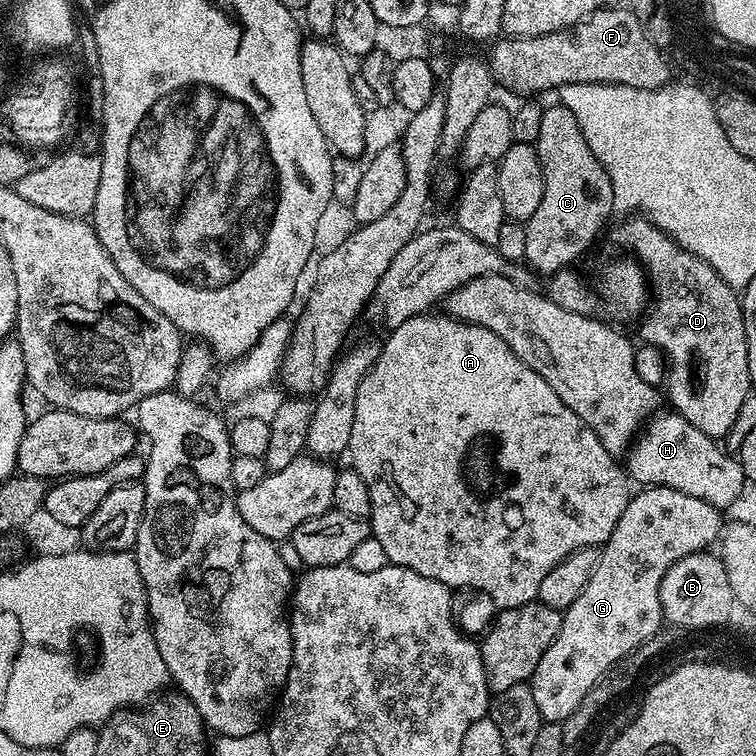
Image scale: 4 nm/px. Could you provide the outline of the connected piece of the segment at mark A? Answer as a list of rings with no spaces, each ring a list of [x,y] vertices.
[[[439,314],[415,316],[402,326],[391,329],[387,333],[388,341],[380,344],[378,362],[362,378],[362,386],[358,386],[358,398],[354,402],[354,430],[350,434],[347,455],[352,456],[351,467],[362,474],[370,489],[370,506],[372,515],[372,536],[380,543],[389,565],[397,568],[409,568],[414,574],[422,574],[422,578],[434,578],[434,582],[442,582],[450,589],[472,588],[476,592],[485,592],[494,598],[497,609],[526,606],[536,600],[538,586],[542,586],[542,578],[550,574],[560,562],[579,548],[595,548],[602,546],[614,534],[614,526],[618,526],[618,518],[622,518],[622,510],[626,510],[630,499],[628,492],[629,477],[625,469],[618,465],[617,457],[611,456],[602,446],[598,434],[590,430],[558,394],[498,334],[486,330],[477,324],[467,324],[456,320],[453,316]]]

